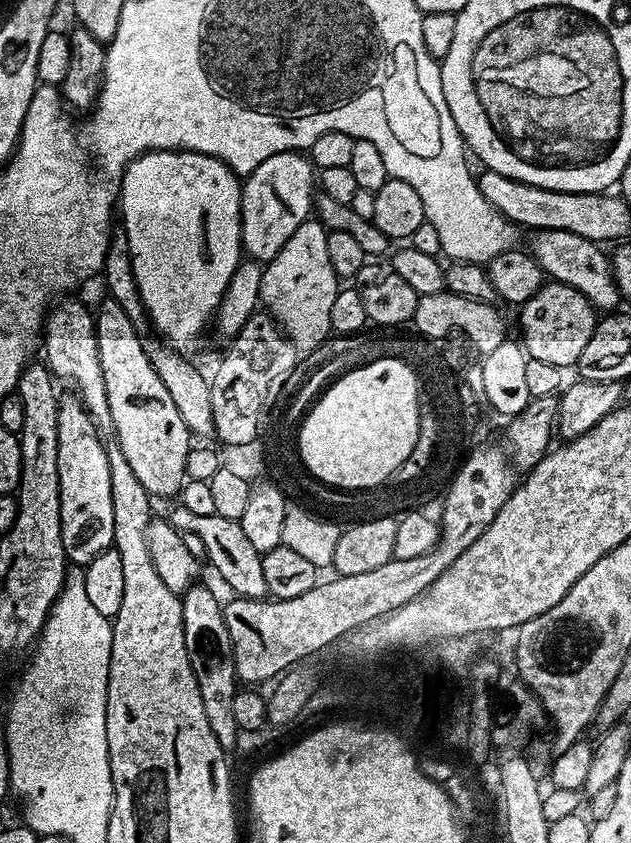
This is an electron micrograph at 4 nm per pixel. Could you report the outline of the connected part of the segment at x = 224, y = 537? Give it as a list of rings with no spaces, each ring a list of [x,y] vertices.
[[[176,506],[172,513],[167,513],[166,519],[175,526],[177,532],[198,534],[199,538],[202,538],[207,563],[219,569],[222,577],[230,582],[237,597],[258,600],[269,595],[266,574],[262,574],[261,553],[256,552],[254,546],[250,546],[250,538],[242,534],[239,520],[218,515],[193,514],[182,506]]]

